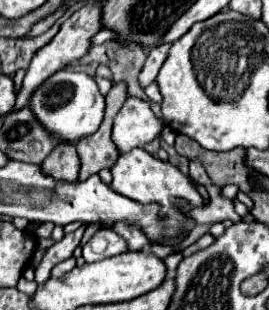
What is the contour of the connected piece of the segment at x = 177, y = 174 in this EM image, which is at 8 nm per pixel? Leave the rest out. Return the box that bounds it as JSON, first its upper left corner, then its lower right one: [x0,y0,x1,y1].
[110,147,204,211]

